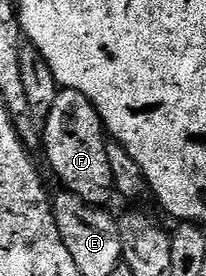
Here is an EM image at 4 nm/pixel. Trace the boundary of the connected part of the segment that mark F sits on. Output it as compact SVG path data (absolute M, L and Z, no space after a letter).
M65 87L54 97L54 109L50 109L50 117L42 123L42 155L48 158L54 174L60 178L60 187L77 195L82 201L86 201L92 207L103 208L108 198L113 198L114 188L112 174L110 173L110 161L106 161L106 132L100 115L95 105L82 93Z

